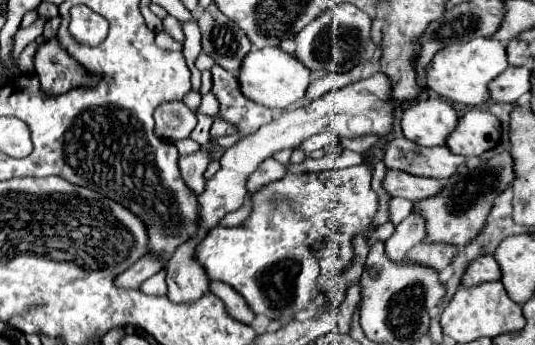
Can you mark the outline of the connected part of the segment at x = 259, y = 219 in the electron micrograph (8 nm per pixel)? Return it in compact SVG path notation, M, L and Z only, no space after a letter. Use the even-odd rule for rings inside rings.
M361 163L347 169L319 171L305 175L285 175L281 181L269 183L251 197L253 211L249 219L239 227L215 225L195 247L193 259L205 269L207 277L231 285L255 315L265 315L267 319L277 319L281 323L291 321L301 309L307 309L319 295L319 277L321 273L327 280L347 271L353 265L353 237L363 235L371 237L375 231L373 217L377 213L377 193L371 189L371 169ZM325 259L331 265L331 274L321 271Z

